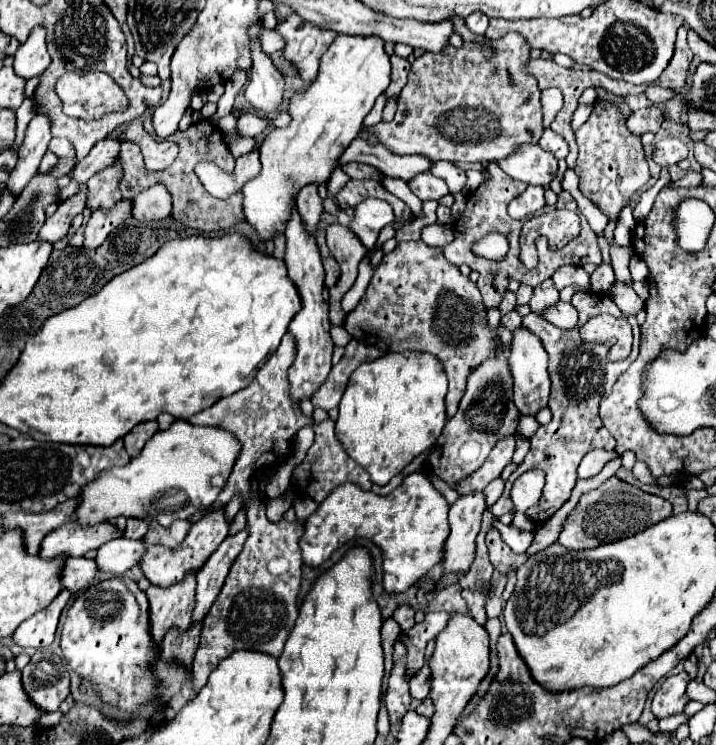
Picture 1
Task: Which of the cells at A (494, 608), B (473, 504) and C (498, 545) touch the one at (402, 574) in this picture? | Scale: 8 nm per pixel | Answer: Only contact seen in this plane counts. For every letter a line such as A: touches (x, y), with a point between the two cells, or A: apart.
A: apart
B: touches (449, 533)
C: apart

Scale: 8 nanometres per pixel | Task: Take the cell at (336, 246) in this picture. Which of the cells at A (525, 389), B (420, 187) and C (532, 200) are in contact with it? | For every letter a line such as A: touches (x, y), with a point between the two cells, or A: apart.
A: apart
B: apart
C: apart

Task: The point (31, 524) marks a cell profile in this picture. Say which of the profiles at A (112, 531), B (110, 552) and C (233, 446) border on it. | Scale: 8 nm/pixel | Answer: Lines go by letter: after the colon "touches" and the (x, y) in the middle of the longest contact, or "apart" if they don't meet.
A: touches (52, 531)
B: apart
C: touches (78, 507)

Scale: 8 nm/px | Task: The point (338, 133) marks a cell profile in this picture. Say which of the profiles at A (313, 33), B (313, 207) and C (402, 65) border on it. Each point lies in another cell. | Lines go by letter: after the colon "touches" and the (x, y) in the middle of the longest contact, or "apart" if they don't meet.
A: touches (320, 62)
B: touches (302, 187)
C: touches (390, 74)

